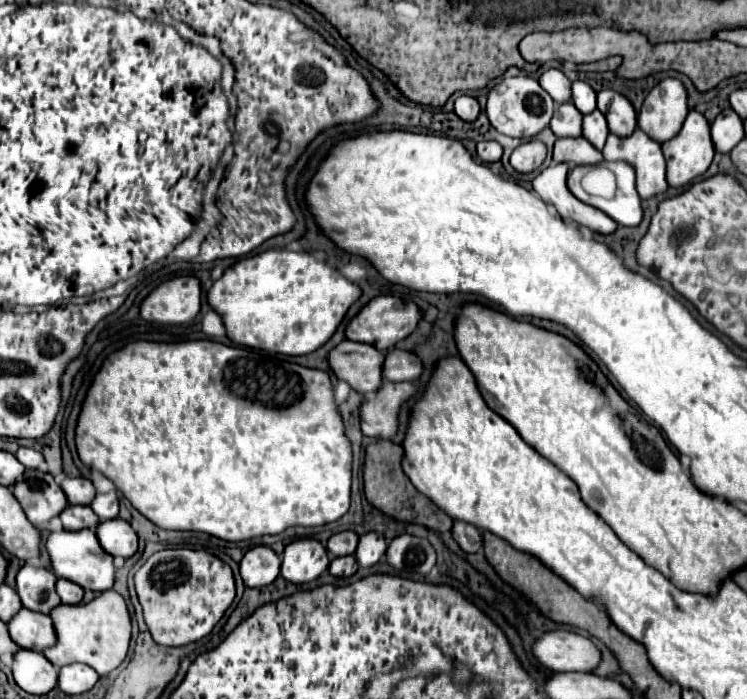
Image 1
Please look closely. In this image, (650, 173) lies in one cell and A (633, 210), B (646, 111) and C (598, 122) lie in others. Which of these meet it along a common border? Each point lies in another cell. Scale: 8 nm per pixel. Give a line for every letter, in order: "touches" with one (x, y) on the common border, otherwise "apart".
A: touches (634, 172)
B: touches (649, 135)
C: touches (605, 140)

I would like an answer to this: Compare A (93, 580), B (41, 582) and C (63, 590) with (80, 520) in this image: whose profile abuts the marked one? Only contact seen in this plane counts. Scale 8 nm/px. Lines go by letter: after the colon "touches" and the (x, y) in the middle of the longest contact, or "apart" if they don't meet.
A: touches (80, 529)
B: apart
C: apart

